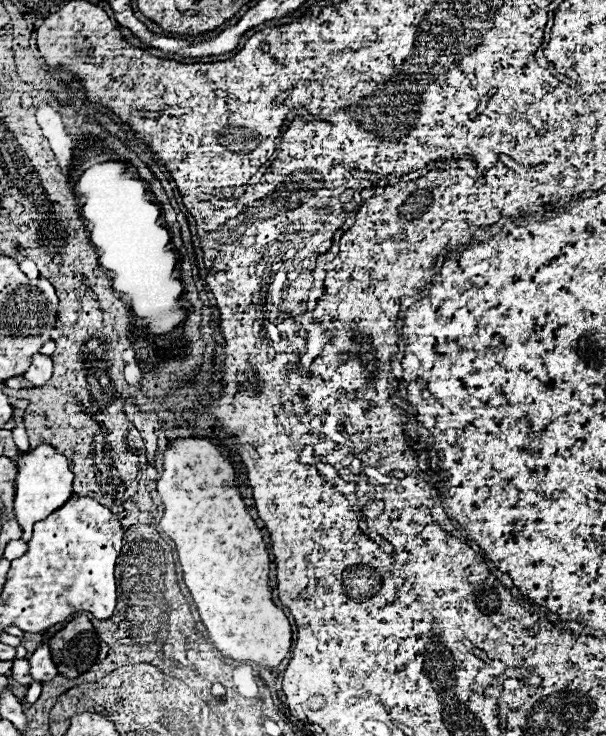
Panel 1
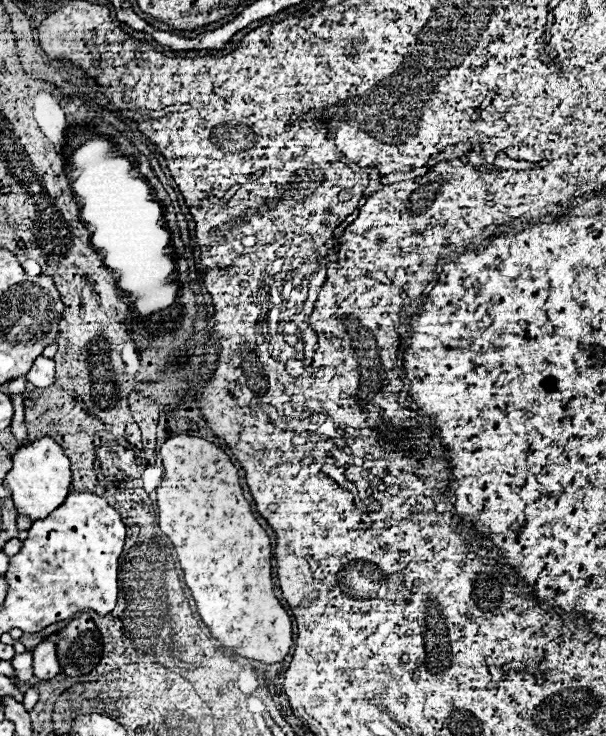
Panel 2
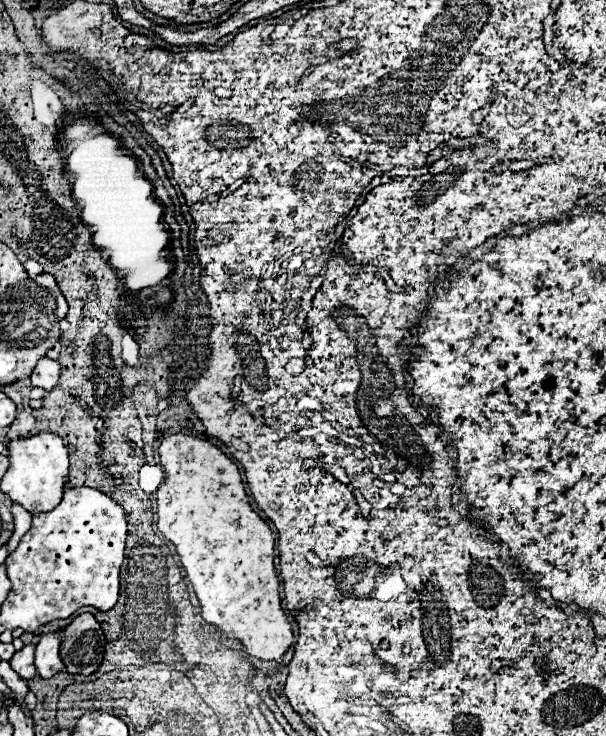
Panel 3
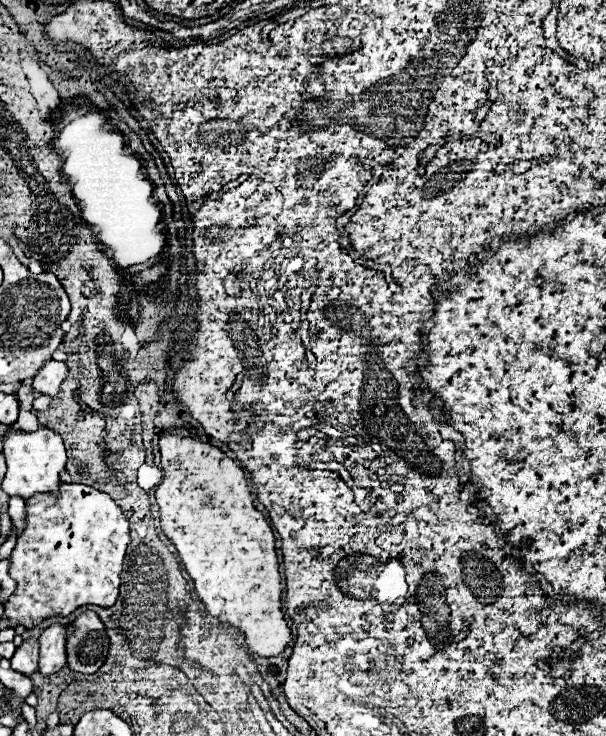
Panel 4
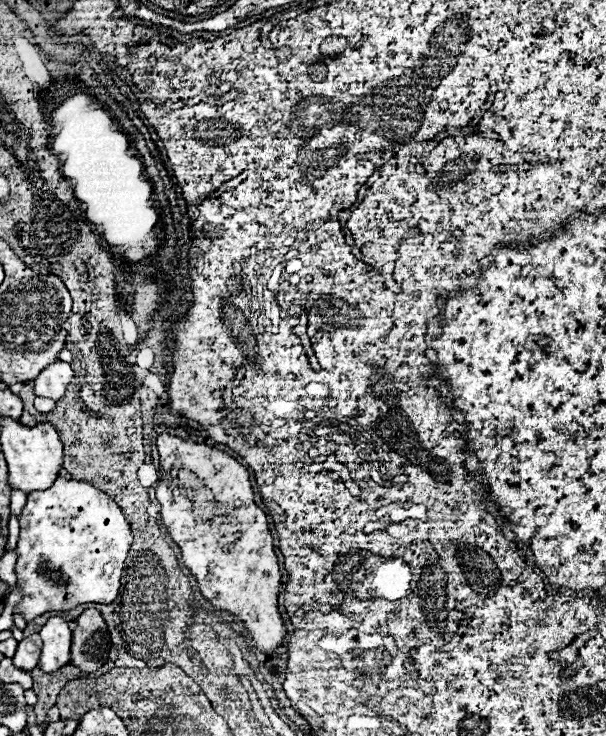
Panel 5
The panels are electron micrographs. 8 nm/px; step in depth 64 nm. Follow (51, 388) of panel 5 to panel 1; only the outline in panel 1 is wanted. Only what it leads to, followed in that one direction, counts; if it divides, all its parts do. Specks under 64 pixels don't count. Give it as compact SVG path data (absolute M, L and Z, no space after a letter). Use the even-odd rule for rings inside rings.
M44 354L32 356L32 366L24 374L26 380L30 380L34 386L44 386L52 376L52 358Z

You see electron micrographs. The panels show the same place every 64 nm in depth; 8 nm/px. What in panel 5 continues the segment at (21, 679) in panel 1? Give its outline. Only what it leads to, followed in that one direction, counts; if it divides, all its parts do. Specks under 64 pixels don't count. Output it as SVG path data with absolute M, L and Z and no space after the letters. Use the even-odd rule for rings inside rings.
M32 634L32 636L22 638L20 644L18 644L18 650L16 650L16 656L12 658L14 666L16 668L22 668L22 670L36 668L38 666L40 648L42 648L42 640L40 640L38 634Z

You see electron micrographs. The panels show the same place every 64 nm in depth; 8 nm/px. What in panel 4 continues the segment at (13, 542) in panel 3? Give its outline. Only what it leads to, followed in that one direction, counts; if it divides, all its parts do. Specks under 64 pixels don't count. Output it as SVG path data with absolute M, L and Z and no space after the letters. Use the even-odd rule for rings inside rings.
M12 496L10 498L10 510L8 510L12 522L18 526L18 534L24 530L24 498Z

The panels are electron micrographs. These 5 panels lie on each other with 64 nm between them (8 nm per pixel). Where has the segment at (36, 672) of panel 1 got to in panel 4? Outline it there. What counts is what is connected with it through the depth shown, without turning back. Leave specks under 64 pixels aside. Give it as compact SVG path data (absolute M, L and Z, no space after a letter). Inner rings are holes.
M50 624L40 640L40 660L38 660L38 670L44 676L50 676L52 672L58 672L60 668L66 666L66 638L68 638L68 628L64 624Z

